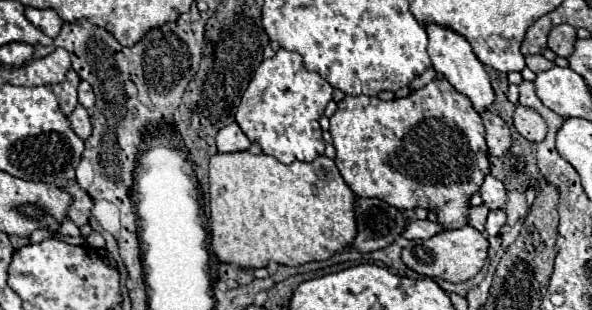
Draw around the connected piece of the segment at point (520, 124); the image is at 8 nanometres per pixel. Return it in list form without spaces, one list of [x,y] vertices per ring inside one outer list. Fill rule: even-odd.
[[[518,106],[514,114],[514,126],[530,142],[542,142],[546,138],[546,122],[532,108]]]

